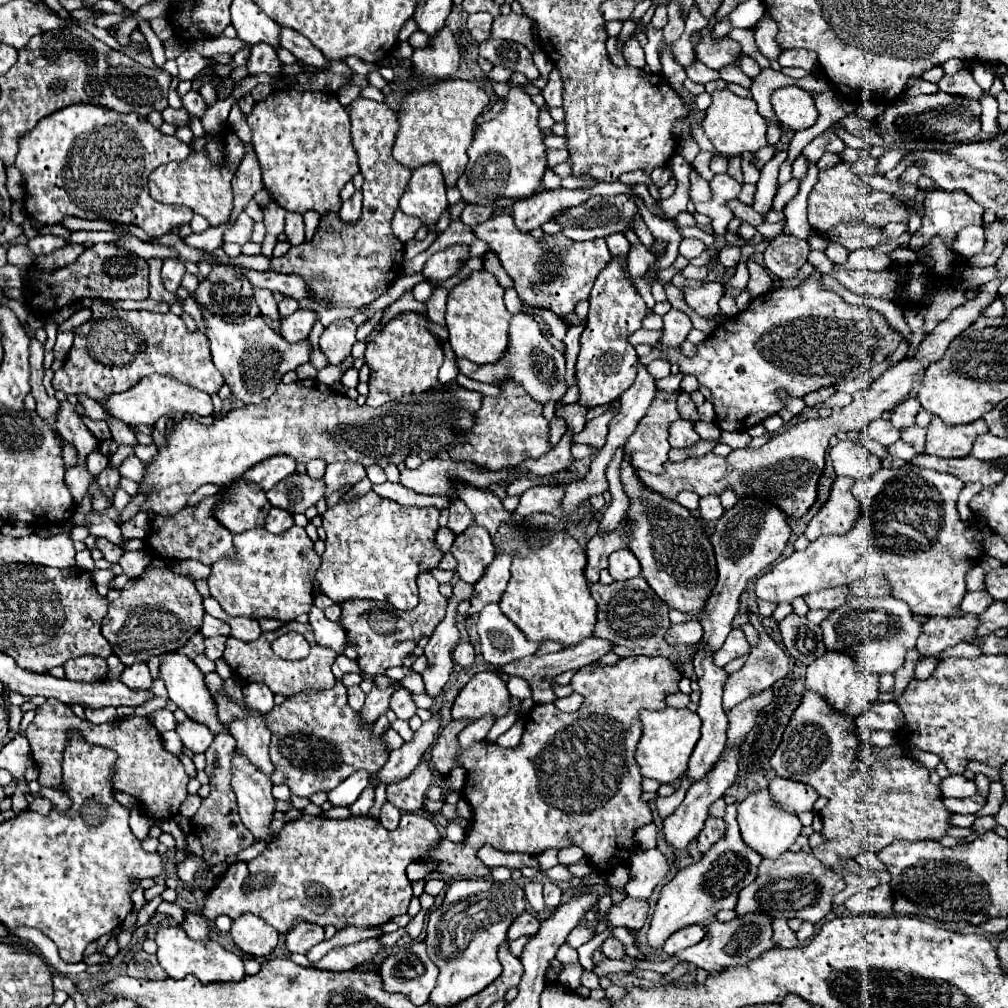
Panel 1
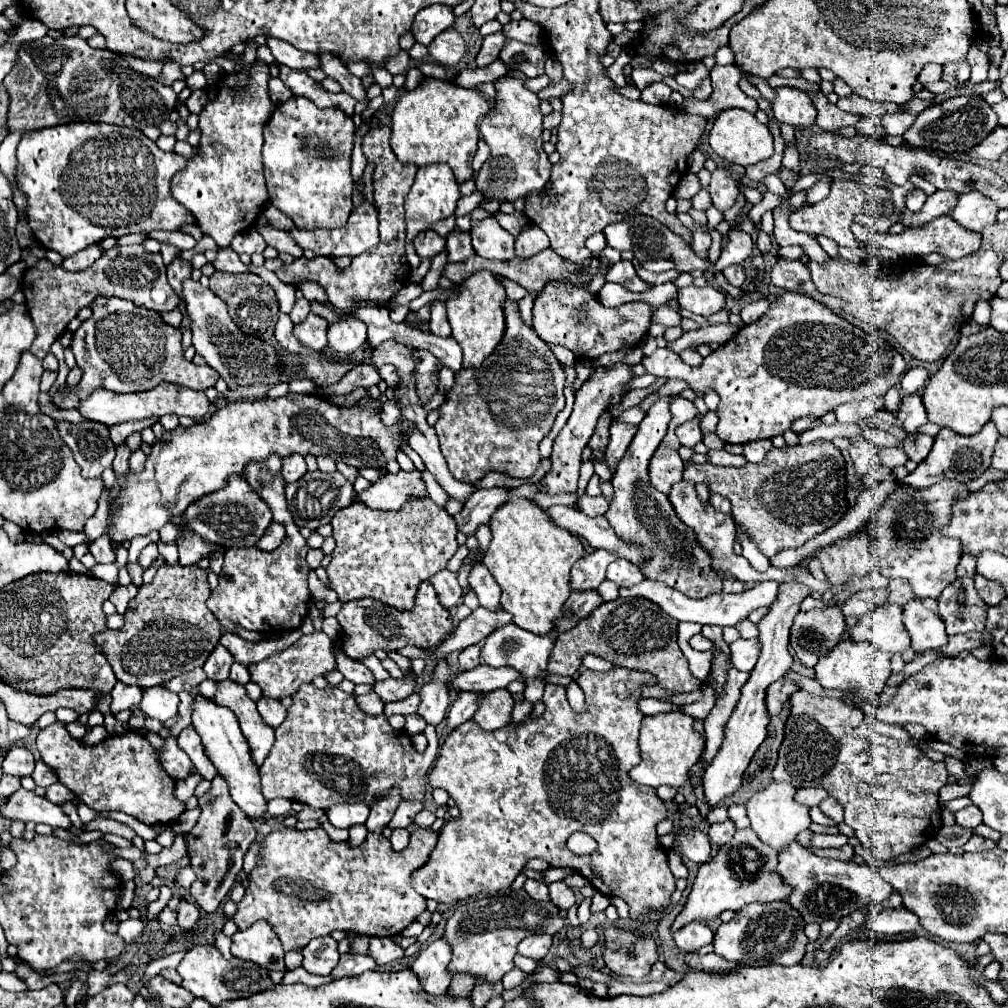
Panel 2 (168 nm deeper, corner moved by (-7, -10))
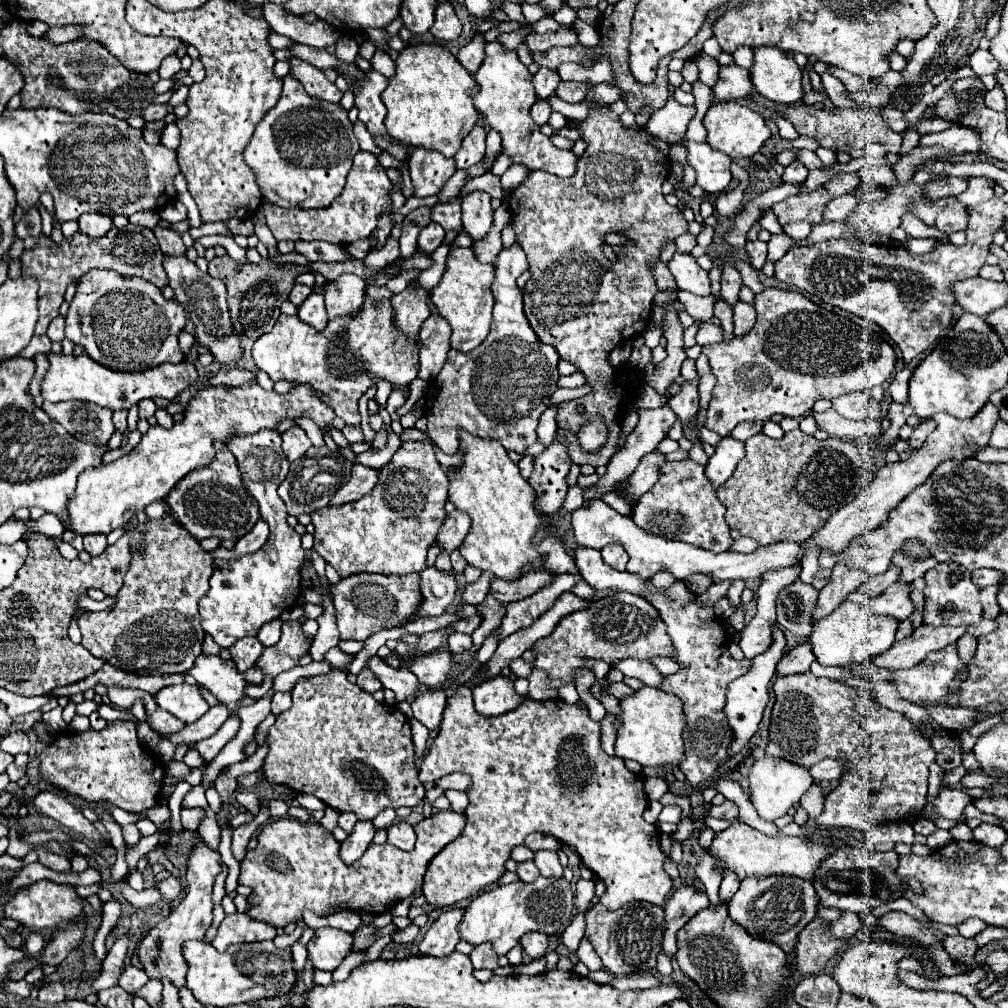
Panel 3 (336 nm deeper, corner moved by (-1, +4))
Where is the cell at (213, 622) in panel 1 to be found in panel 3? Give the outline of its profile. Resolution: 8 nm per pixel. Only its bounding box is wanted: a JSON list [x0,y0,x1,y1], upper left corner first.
[231,638,263,674]

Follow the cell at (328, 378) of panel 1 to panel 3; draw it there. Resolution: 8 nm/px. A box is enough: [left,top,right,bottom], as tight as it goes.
[393,280,431,340]

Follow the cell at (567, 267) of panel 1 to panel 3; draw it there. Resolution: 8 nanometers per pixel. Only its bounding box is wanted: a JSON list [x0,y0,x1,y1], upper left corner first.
[463,190,493,240]

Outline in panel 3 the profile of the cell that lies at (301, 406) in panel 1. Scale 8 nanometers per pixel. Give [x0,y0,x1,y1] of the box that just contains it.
[63,382,333,536]

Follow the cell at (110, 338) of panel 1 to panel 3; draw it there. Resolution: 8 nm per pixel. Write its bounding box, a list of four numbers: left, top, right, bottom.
[65,270,187,372]

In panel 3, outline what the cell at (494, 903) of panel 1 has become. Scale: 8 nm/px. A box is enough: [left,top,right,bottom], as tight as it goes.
[459,876,573,956]

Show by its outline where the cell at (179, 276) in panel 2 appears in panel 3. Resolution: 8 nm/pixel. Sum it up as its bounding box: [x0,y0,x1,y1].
[153,226,187,256]

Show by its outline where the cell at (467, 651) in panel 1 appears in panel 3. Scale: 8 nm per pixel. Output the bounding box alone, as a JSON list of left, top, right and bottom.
[447,632,473,652]

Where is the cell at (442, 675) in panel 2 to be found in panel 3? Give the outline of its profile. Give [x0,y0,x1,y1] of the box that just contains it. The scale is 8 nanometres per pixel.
[411,688,445,732]

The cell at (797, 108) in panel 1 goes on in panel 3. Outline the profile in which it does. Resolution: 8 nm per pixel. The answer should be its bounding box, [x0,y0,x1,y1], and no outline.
[751,46,803,104]

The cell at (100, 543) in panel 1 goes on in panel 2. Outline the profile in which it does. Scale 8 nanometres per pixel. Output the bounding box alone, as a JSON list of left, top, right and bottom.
[89,534,115,564]

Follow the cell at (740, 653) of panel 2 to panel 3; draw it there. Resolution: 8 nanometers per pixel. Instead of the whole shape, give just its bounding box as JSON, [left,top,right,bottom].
[739,568,801,660]

